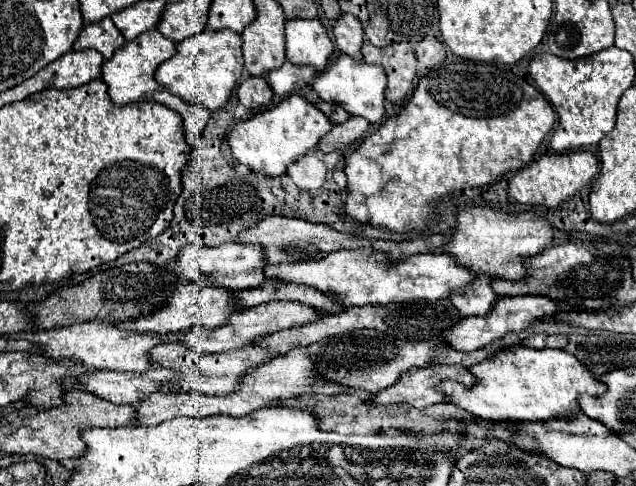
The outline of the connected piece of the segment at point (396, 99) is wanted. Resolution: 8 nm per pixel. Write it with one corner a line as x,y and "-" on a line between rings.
369,42
361,46
363,60
369,64
381,64
387,74
385,98
393,104
405,104
413,94
413,80
417,72
417,58
407,42
377,48

